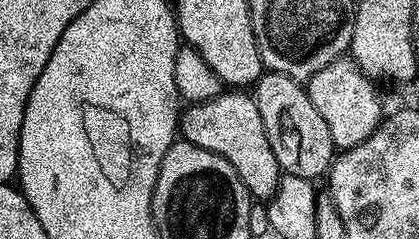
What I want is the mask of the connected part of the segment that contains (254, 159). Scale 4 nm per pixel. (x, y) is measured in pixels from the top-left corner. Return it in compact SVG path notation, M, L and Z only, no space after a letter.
M224 90L201 104L188 104L180 117L178 132L194 146L226 158L238 170L238 178L242 178L248 193L257 201L267 202L278 190L282 169L278 158L274 158L274 150L270 150L270 138L266 138L266 126L262 126L256 97L244 92L247 91Z

